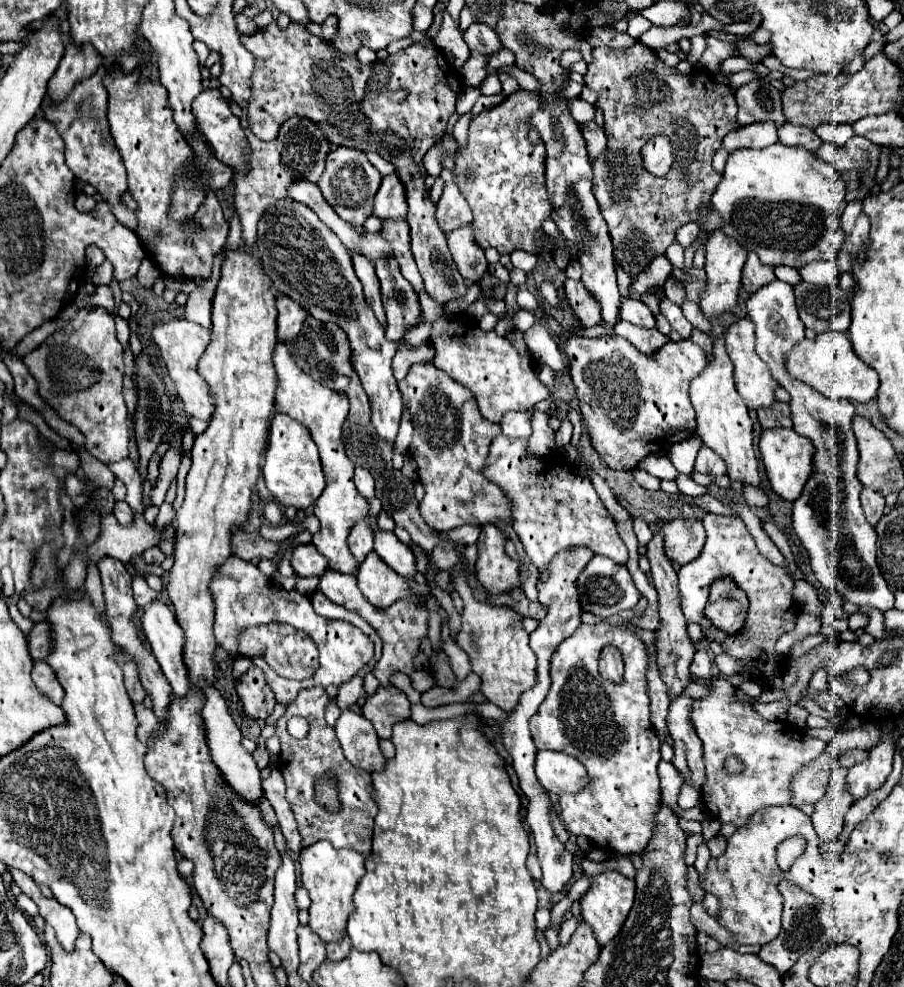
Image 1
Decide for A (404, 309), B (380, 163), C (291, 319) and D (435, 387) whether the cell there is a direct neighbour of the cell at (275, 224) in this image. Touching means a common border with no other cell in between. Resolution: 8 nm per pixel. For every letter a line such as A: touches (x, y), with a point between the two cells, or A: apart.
A: touches (388, 338)
B: apart
C: touches (293, 300)
D: touches (401, 393)

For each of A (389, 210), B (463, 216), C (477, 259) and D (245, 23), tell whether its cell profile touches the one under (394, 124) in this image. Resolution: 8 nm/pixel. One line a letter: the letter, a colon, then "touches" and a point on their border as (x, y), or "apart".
A: touches (405, 194)
B: touches (437, 220)
C: touches (455, 261)
D: touches (250, 34)

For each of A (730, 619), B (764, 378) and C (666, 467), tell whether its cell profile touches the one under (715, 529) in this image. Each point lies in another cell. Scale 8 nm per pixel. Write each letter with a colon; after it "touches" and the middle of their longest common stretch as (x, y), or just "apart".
A: touches (737, 586)
B: apart
C: apart

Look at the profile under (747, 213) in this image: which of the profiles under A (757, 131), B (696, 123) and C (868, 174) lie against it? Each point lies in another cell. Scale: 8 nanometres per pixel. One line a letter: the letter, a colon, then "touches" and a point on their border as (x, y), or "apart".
A: touches (754, 148)
B: touches (714, 190)
C: touches (837, 172)

